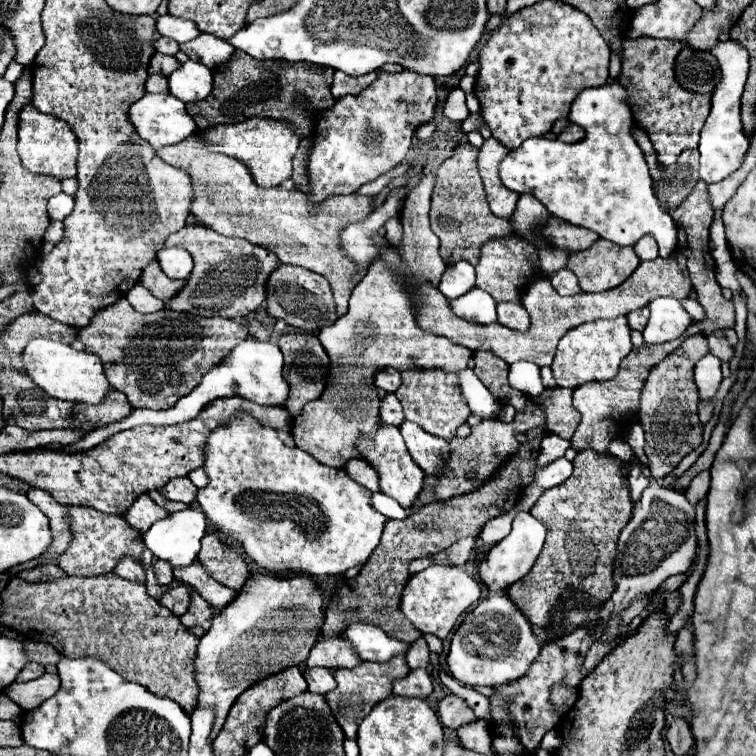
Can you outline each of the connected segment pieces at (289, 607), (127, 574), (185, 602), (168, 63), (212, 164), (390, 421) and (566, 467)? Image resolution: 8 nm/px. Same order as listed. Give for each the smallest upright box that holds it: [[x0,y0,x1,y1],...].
[[196,571,324,739],[114,559,146,583],[162,585,192,617],[148,53,180,75],[156,135,376,317],[380,393,404,427],[532,457,572,489]]

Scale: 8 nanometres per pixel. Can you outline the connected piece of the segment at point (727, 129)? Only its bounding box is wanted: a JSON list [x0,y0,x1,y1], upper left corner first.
[698,41,750,183]

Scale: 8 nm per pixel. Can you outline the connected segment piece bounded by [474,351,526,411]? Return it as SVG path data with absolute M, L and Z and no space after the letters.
M488 351L474 353L474 373L476 377L500 399L504 405L512 405L516 411L524 411L526 397L512 389L508 383L508 363Z

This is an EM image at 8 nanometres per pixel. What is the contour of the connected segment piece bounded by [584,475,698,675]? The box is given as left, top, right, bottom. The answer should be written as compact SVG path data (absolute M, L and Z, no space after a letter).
M648 475L648 487L644 489L640 501L634 505L634 515L630 523L622 529L620 541L618 541L618 557L614 563L614 581L616 591L612 593L612 619L608 625L606 635L602 635L600 641L596 641L590 647L590 653L586 657L584 675L588 675L614 647L614 639L618 635L618 617L620 613L636 599L640 593L652 593L656 591L668 577L686 573L692 567L692 561L696 557L696 531L694 531L694 517L696 509L690 505L686 495L682 491L666 489L656 483L654 477Z

